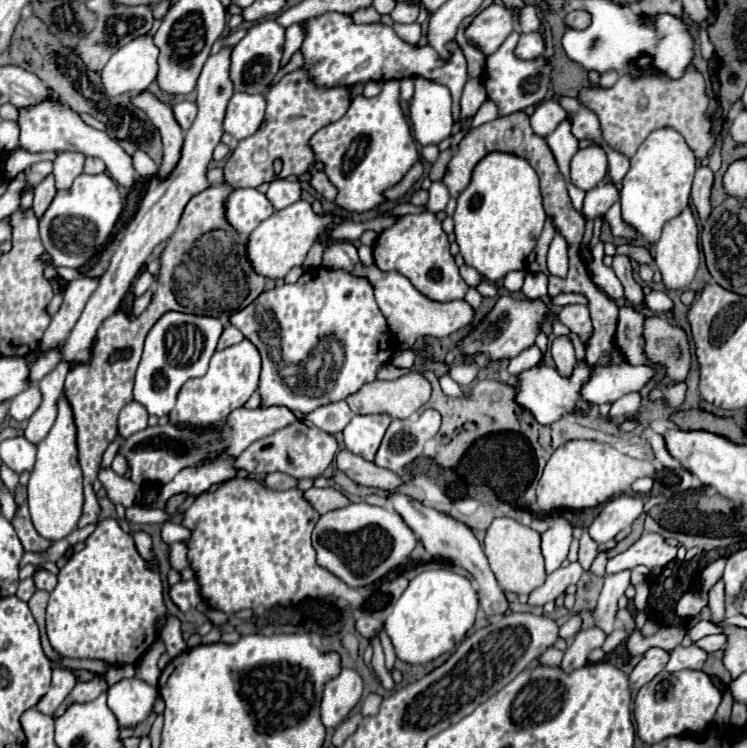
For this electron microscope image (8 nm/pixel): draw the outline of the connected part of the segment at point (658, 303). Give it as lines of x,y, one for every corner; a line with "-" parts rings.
651,292
651,294
647,294
647,306
653,312
669,312
673,308
673,302
665,292
663,292
663,296
659,292

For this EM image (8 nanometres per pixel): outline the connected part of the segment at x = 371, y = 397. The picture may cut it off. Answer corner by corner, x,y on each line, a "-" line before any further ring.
409,372
407,376
401,376
393,382
373,380
369,384
363,384
355,394
349,394
345,402
355,414
389,414
391,418
409,418
413,412
417,412
431,396
431,384
425,376
417,372

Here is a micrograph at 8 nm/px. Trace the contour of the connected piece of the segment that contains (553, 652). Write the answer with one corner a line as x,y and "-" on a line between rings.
547,648
547,650
537,658
537,662
539,662
541,666
559,666
561,660
563,660
563,652
557,650
557,648

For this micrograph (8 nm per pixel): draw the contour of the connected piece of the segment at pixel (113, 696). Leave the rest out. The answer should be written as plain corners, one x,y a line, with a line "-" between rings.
139,678
121,680
109,688
109,708
123,728
141,724
153,710
157,688

